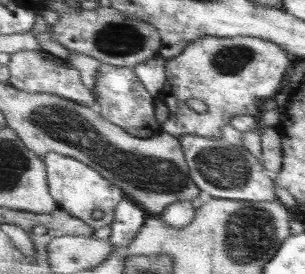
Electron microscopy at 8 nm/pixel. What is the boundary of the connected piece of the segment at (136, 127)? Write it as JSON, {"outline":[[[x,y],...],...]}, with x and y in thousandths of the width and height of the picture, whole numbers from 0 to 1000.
{"outline":[[[334,230],[318,252],[308,332],[318,350],[315,401],[344,438],[393,460],[430,496],[495,504],[528,489],[525,445],[511,423],[515,358],[475,328],[433,252]]]}

